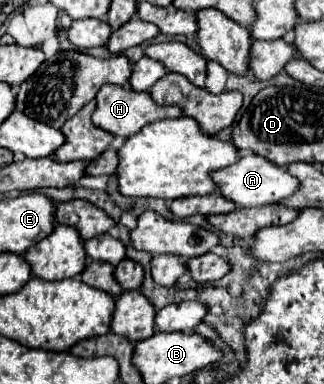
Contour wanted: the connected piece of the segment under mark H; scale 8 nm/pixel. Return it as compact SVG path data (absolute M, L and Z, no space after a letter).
M103 85L97 93L97 109L93 113L93 121L101 129L127 139L133 133L141 131L141 127L145 127L147 123L153 123L165 117L179 117L181 113L183 111L177 105L157 105L147 91L133 91L129 87L119 87L119 85Z

